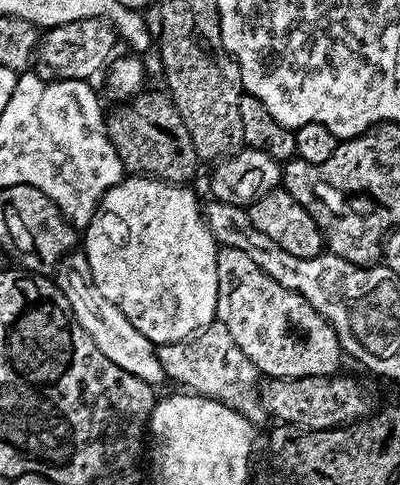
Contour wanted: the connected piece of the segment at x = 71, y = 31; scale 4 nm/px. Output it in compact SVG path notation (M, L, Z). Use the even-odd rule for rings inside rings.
M91 17L74 23L62 23L47 30L36 46L35 64L41 77L54 81L88 81L113 60L112 48L118 45L118 34L107 21Z

